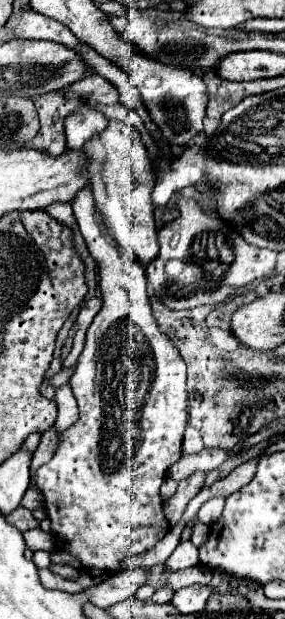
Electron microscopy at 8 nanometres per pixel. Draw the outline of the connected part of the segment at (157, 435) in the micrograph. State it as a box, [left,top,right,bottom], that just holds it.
[35,183,189,573]

